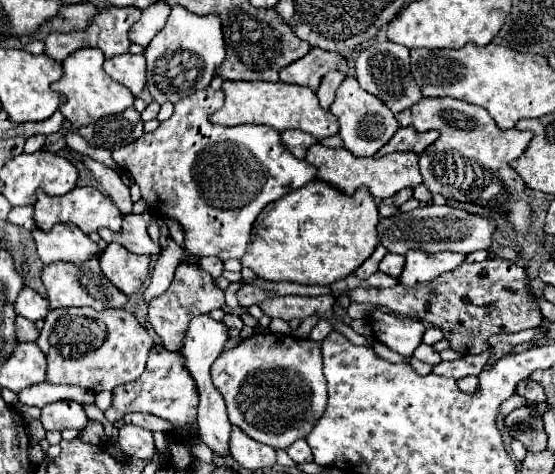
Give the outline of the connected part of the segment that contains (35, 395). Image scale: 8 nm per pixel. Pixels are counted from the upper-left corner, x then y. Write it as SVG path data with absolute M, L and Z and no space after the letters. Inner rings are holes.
M47 382L33 384L25 390L19 392L19 402L25 406L37 406L43 408L49 402L55 400L73 400L79 404L93 404L93 394L85 392L83 388L73 388L73 386L51 386Z

